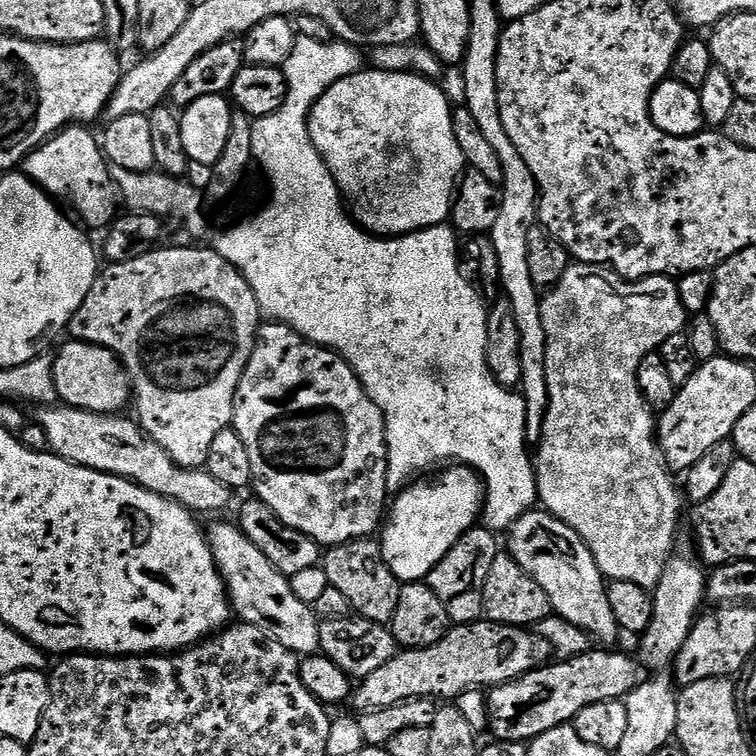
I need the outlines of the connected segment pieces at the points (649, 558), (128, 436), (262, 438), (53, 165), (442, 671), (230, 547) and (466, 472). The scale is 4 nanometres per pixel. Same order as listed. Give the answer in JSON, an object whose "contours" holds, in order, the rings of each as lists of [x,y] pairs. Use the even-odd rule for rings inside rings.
{"contours":[[[[569,263],[566,274],[562,274],[555,288],[547,289],[540,301],[542,324],[546,326],[546,386],[550,390],[546,418],[542,426],[540,443],[534,452],[536,466],[536,494],[543,511],[549,512],[554,518],[566,522],[566,526],[579,534],[582,542],[594,554],[594,562],[598,570],[609,581],[634,582],[634,586],[655,589],[656,583],[662,578],[662,570],[668,565],[669,556],[673,555],[672,543],[676,540],[676,523],[680,520],[680,496],[678,484],[664,460],[658,443],[658,420],[648,403],[638,390],[636,375],[638,366],[646,354],[655,352],[670,338],[670,334],[685,331],[690,320],[690,313],[682,306],[682,298],[678,298],[678,283],[666,276],[648,276],[644,280],[625,280],[610,268],[600,268],[597,264]]],[[[44,406],[40,412],[34,416],[34,423],[46,432],[46,442],[53,456],[60,456],[66,462],[86,466],[90,470],[104,472],[107,476],[117,476],[123,480],[128,480],[131,484],[142,486],[154,494],[158,494],[167,500],[173,500],[176,504],[181,504],[193,514],[200,512],[220,512],[234,496],[233,489],[226,487],[214,474],[210,474],[204,468],[183,468],[158,446],[136,423],[135,419],[125,417],[120,414],[109,414],[106,412],[87,412],[81,408],[69,408],[67,406]]],[[[261,323],[260,333],[256,336],[256,349],[250,354],[250,362],[246,362],[242,382],[238,382],[231,427],[236,429],[236,433],[240,435],[242,442],[246,442],[246,450],[250,453],[251,487],[256,488],[255,495],[262,502],[266,502],[266,506],[270,506],[270,510],[274,510],[274,514],[278,514],[278,518],[282,518],[282,522],[286,522],[286,526],[306,534],[321,546],[345,544],[351,540],[363,540],[371,537],[381,527],[386,516],[386,505],[390,500],[388,443],[386,442],[384,415],[382,410],[378,410],[378,406],[374,406],[374,402],[366,394],[362,382],[356,377],[352,367],[337,352],[332,352],[329,348],[321,348],[319,344],[312,344],[307,338],[300,336],[293,328],[285,324]]],[[[84,126],[63,128],[56,135],[49,138],[49,140],[45,140],[40,147],[34,149],[24,159],[22,172],[23,175],[29,176],[41,190],[48,193],[53,200],[63,205],[69,213],[76,212],[77,217],[75,216],[75,219],[85,229],[100,228],[99,230],[104,230],[107,229],[113,220],[117,219],[118,211],[116,212],[116,204],[118,205],[118,189],[116,183],[112,180],[112,170],[108,163],[108,157],[104,154],[101,141],[97,137],[95,140],[88,131],[89,129]]],[[[487,618],[472,624],[457,624],[449,628],[441,640],[434,642],[434,646],[397,651],[396,656],[386,662],[386,666],[378,666],[374,674],[363,677],[355,685],[350,704],[357,708],[357,713],[363,714],[417,698],[439,698],[444,702],[452,702],[463,692],[472,689],[491,690],[497,684],[525,676],[545,659],[544,652],[545,641],[527,627],[495,624]]],[[[235,523],[207,525],[206,535],[220,576],[224,580],[224,586],[228,589],[228,599],[233,613],[243,623],[261,628],[266,634],[270,634],[275,640],[282,642],[282,646],[286,646],[297,656],[303,658],[313,655],[320,646],[321,621],[318,619],[313,605],[302,602],[295,596],[289,577],[284,576],[274,566],[270,566],[270,558],[266,558],[266,554],[262,554],[262,550],[258,550],[258,546],[254,546],[254,542],[250,542],[250,538],[246,538],[244,531]]],[[[463,466],[445,467],[440,474],[437,480],[403,489],[397,495],[400,497],[391,501],[390,515],[379,533],[386,566],[390,566],[402,582],[420,582],[427,578],[432,568],[450,554],[454,542],[477,527],[481,519],[486,489],[480,475],[473,468]]]]}

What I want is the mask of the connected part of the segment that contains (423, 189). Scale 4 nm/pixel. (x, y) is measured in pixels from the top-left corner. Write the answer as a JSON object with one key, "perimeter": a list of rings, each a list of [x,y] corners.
{"perimeter":[[[361,70],[334,82],[308,115],[310,138],[336,179],[355,223],[373,236],[409,236],[425,228],[441,227],[451,217],[452,201],[466,165],[462,146],[454,138],[453,105],[448,105],[436,84],[411,72]]]}

